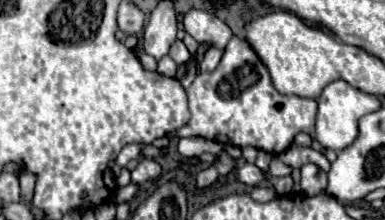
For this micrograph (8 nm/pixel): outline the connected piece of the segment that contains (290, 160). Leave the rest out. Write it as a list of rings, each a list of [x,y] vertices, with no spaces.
[[[298,145],[290,146],[290,149],[286,150],[286,153],[280,153],[280,155],[276,155],[282,163],[285,163],[292,168],[301,168],[304,163],[314,163],[314,165],[318,165],[318,167],[330,167],[330,161],[322,155],[322,153],[318,153],[318,151],[314,151],[314,149],[310,149],[310,147],[298,147]]]

